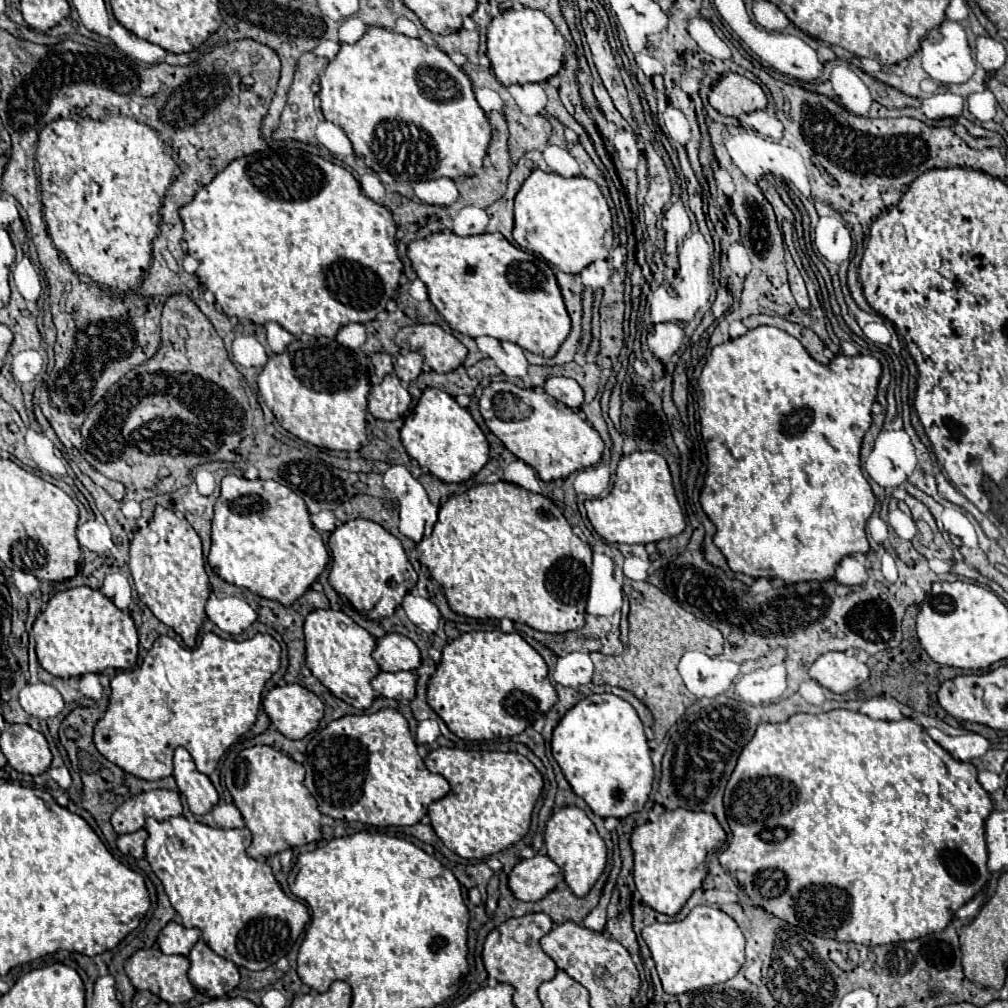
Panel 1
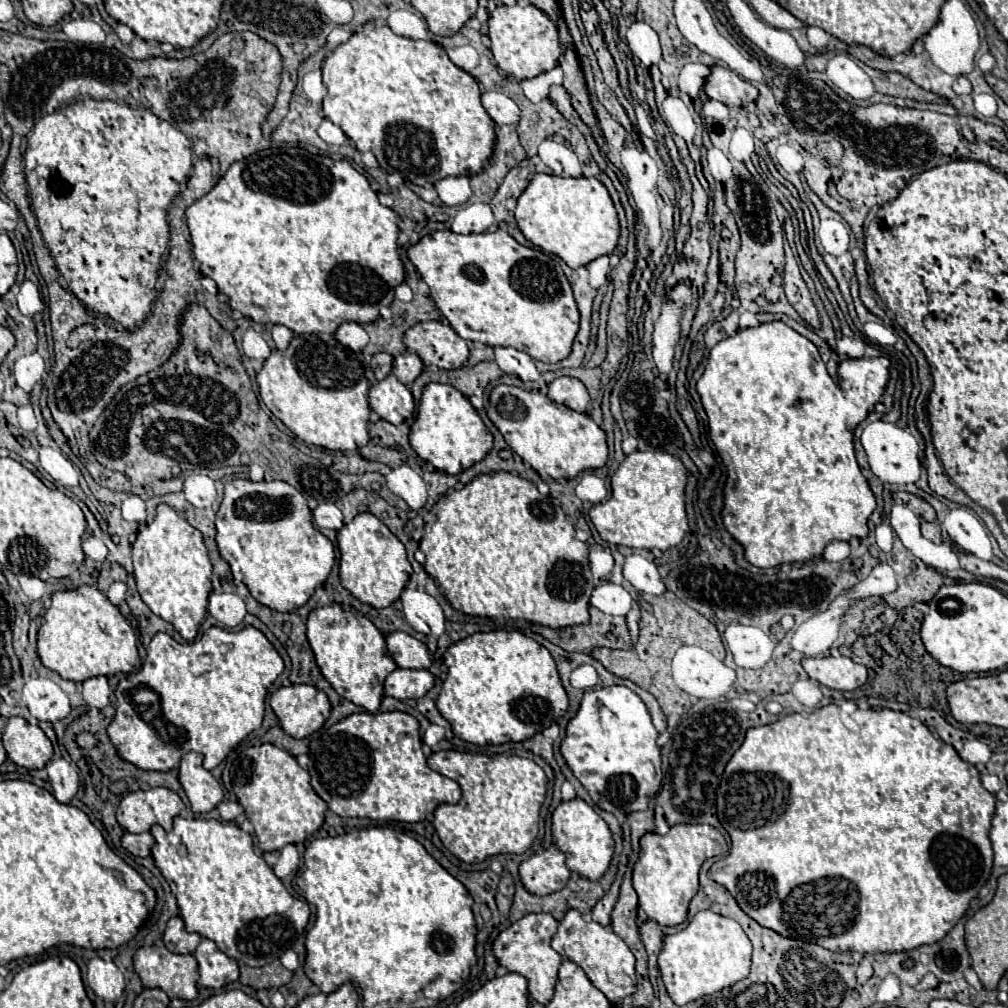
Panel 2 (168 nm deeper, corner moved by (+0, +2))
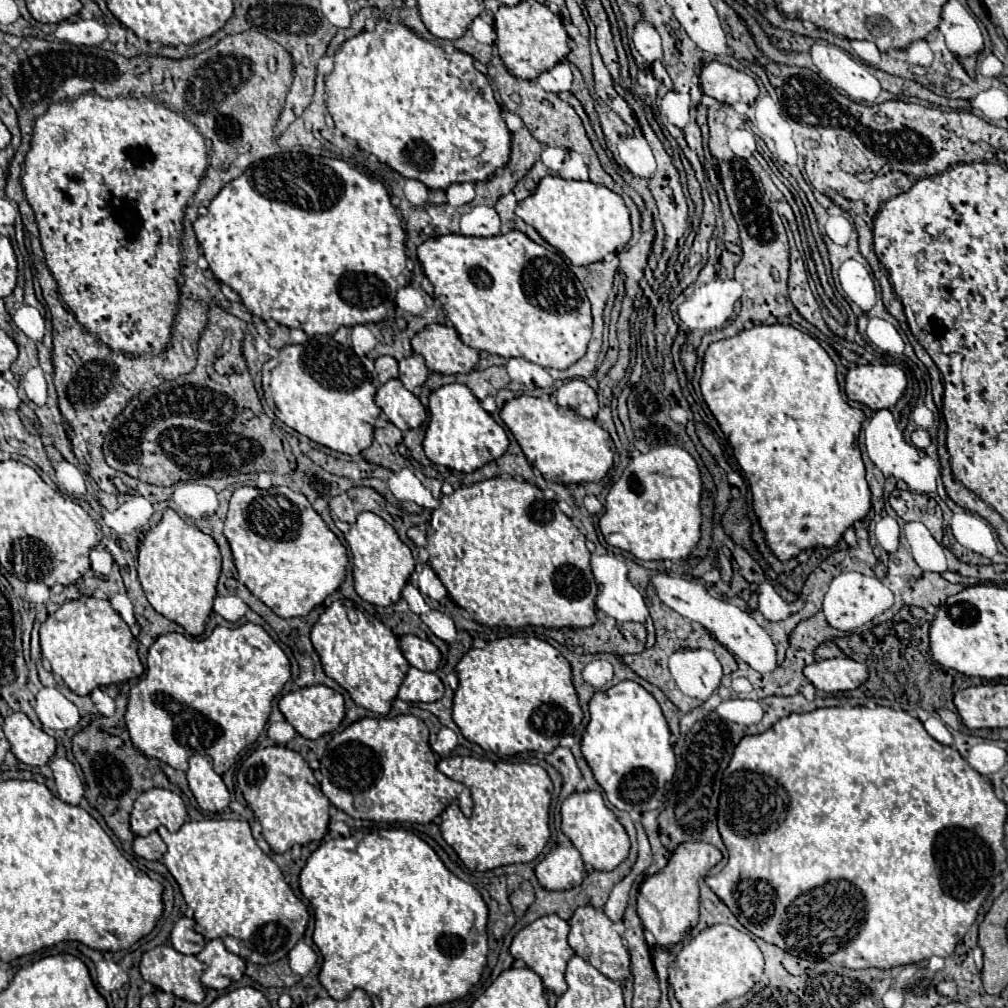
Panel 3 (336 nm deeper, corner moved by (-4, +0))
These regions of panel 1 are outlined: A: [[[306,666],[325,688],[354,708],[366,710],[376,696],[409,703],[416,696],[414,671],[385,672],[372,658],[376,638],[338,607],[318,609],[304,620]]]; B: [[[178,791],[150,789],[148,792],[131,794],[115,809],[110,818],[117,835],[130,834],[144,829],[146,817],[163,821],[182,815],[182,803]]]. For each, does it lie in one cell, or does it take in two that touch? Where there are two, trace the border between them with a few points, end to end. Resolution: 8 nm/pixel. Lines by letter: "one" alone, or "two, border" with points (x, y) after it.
A: two, border (382, 671), (379, 671), (370, 680), (370, 686), (377, 695)
B: one

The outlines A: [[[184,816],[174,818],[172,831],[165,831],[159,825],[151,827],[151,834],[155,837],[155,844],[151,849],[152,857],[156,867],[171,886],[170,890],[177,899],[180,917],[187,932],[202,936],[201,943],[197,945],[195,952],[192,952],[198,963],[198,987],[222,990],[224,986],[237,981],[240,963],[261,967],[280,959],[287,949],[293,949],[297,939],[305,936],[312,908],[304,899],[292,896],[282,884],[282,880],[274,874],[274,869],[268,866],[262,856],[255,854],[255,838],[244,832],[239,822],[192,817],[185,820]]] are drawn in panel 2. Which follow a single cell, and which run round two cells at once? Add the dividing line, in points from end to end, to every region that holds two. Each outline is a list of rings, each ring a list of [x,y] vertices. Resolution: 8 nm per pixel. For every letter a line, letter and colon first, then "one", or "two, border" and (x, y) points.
A: two, border (202, 938), (210, 939), (222, 951), (239, 963)

